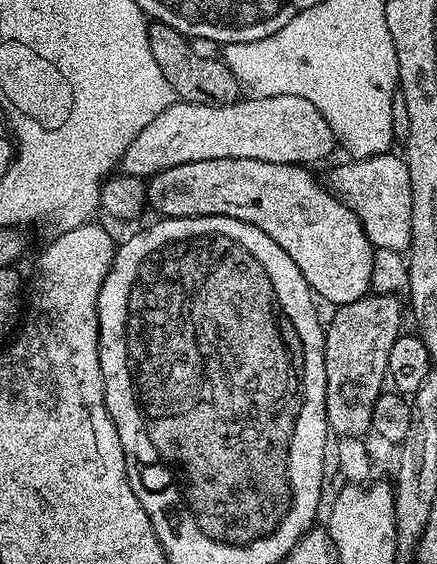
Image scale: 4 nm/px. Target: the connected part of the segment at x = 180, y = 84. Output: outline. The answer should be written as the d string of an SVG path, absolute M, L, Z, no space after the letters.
M159 22L149 23L148 37L150 50L154 54L154 62L166 74L166 82L170 82L173 93L181 101L190 104L235 104L242 96L242 85L234 78L234 74L224 65L223 59L211 60L191 48L189 37L178 30Z

